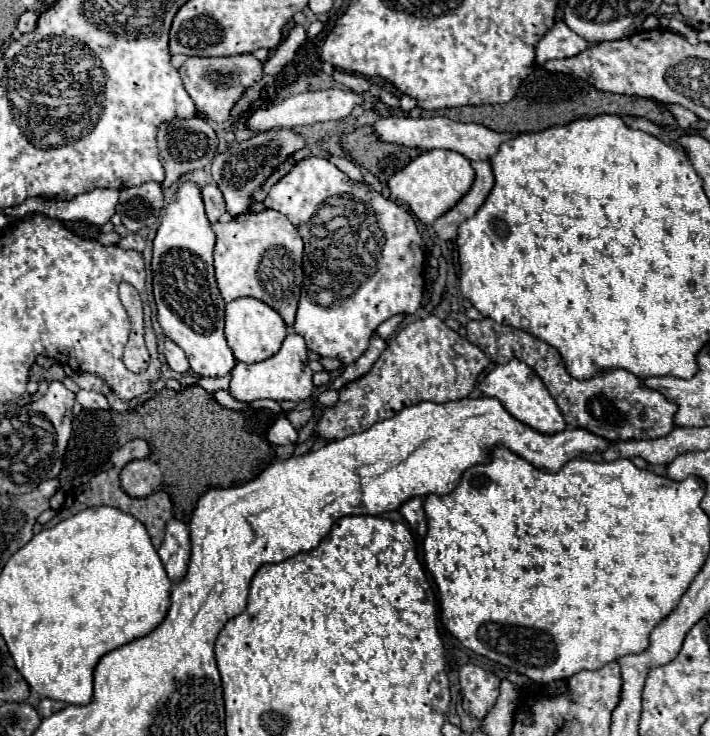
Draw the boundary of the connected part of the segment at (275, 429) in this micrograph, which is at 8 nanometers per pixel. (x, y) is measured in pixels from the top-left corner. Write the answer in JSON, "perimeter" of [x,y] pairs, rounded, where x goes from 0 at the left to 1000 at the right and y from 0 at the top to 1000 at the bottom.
{"perimeter":[[[390,568],[387,576],[376,587],[376,595],[382,603],[415,603],[418,584],[410,579],[410,573],[404,568]]]}

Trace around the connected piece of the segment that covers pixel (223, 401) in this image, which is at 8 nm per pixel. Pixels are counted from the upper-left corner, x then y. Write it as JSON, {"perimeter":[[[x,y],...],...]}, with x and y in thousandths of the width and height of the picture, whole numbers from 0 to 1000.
{"perimeter":[[[308,530],[308,533],[303,533],[300,538],[303,538],[303,543],[306,543],[311,552],[317,552],[317,554],[345,557],[345,549],[342,549],[342,546],[337,546],[337,543],[331,543],[320,530]]]}

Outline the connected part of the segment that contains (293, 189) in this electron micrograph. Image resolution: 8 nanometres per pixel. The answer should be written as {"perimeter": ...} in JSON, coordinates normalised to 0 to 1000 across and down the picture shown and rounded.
{"perimeter":[[[446,212],[415,220],[410,234],[379,258],[370,277],[401,291],[430,329],[430,380],[413,448],[430,459],[438,478],[475,486],[483,497],[492,497],[517,476],[520,459],[537,438],[565,424],[585,424],[593,416],[599,348],[593,340],[593,318],[568,277],[539,269],[539,264],[525,258],[517,247],[497,247],[472,223]]]}

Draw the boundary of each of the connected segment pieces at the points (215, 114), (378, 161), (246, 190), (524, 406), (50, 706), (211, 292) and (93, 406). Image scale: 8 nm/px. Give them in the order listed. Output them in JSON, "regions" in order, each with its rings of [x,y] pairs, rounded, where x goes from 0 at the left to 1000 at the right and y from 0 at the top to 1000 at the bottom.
{"regions":[[[[331,73],[320,79],[263,79],[252,92],[252,103],[263,128],[272,133],[277,152],[286,155],[297,166],[317,166],[323,160],[325,147],[342,130],[348,120],[362,114],[370,106],[370,90],[356,73]]],[[[508,171],[494,182],[486,182],[480,196],[500,220],[528,236],[539,250],[554,236],[568,231],[576,220],[582,220],[590,209],[585,201],[570,201],[534,190],[525,171]]],[[[376,177],[368,179],[359,188],[351,188],[339,196],[323,198],[314,209],[306,209],[297,226],[300,245],[311,255],[317,274],[320,274],[320,288],[325,293],[337,293],[348,285],[348,274],[354,264],[373,247],[373,242],[415,204],[427,201],[430,190],[421,182],[413,182],[410,177]]],[[[720,489],[714,495],[697,497],[675,519],[675,527],[677,527],[680,538],[700,541],[720,565],[725,565],[728,571],[734,571],[737,576],[742,576],[745,582],[751,582],[751,584],[756,584],[762,590],[785,590],[785,587],[799,582],[799,576],[796,576],[782,543],[773,538],[773,533],[765,524],[762,514],[742,495],[734,495],[731,489]]],[[[58,951],[55,954],[55,959],[52,959],[52,967],[55,967],[55,973],[58,976],[66,976],[66,973],[72,973],[75,967],[83,967],[83,965],[89,965],[92,962],[92,957],[89,954],[80,954],[80,951]]],[[[255,247],[246,269],[235,277],[232,293],[227,299],[227,307],[221,313],[221,321],[215,326],[215,399],[221,410],[221,435],[227,446],[232,448],[235,459],[241,459],[249,470],[258,473],[269,503],[280,511],[320,511],[334,489],[328,478],[320,470],[317,454],[314,454],[314,421],[317,410],[306,394],[303,372],[300,372],[300,334],[303,334],[303,318],[297,313],[297,304],[289,293],[283,255],[275,247]]],[[[111,530],[106,535],[106,543],[120,554],[120,557],[139,557],[139,554],[154,554],[151,541],[139,533],[125,533],[125,530]]]]}

